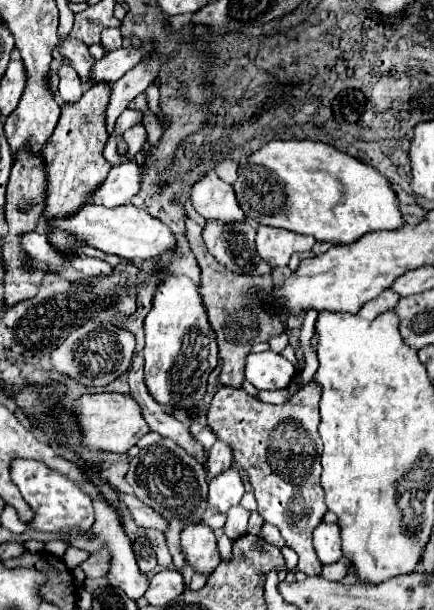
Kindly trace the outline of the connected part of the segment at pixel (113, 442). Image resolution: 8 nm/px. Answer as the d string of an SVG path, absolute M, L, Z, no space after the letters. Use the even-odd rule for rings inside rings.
M84 394L74 402L74 412L78 414L82 426L84 444L90 450L122 454L136 446L138 440L150 432L150 426L142 416L140 404L128 394Z

